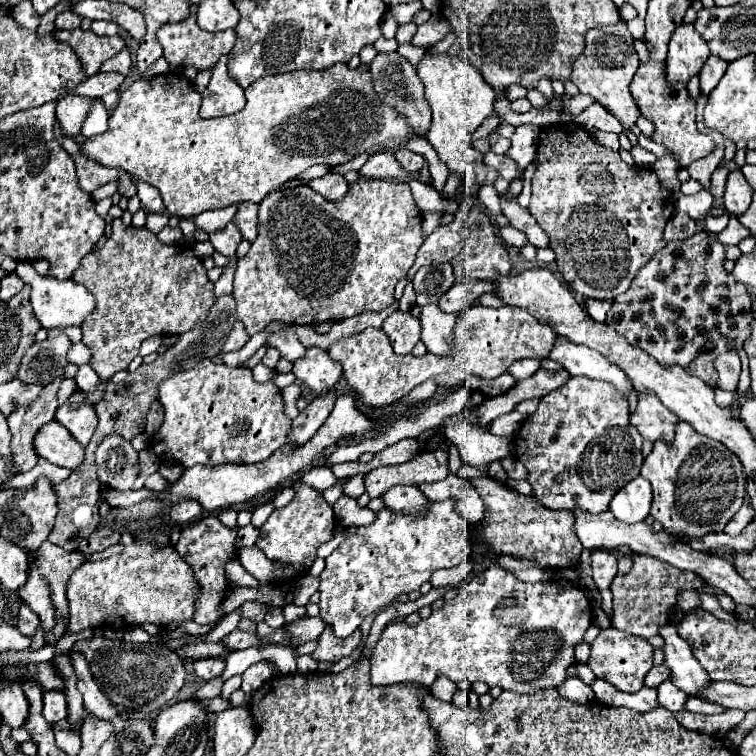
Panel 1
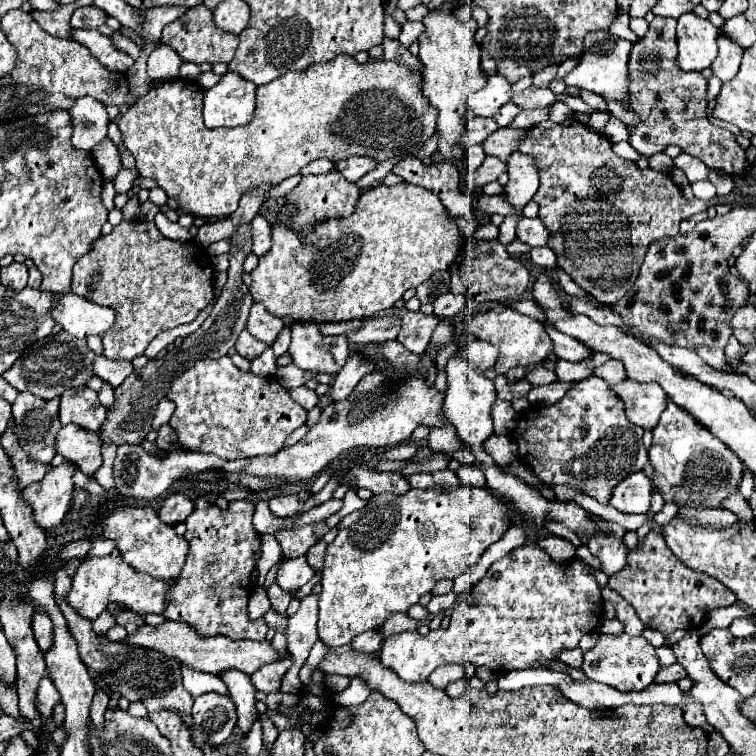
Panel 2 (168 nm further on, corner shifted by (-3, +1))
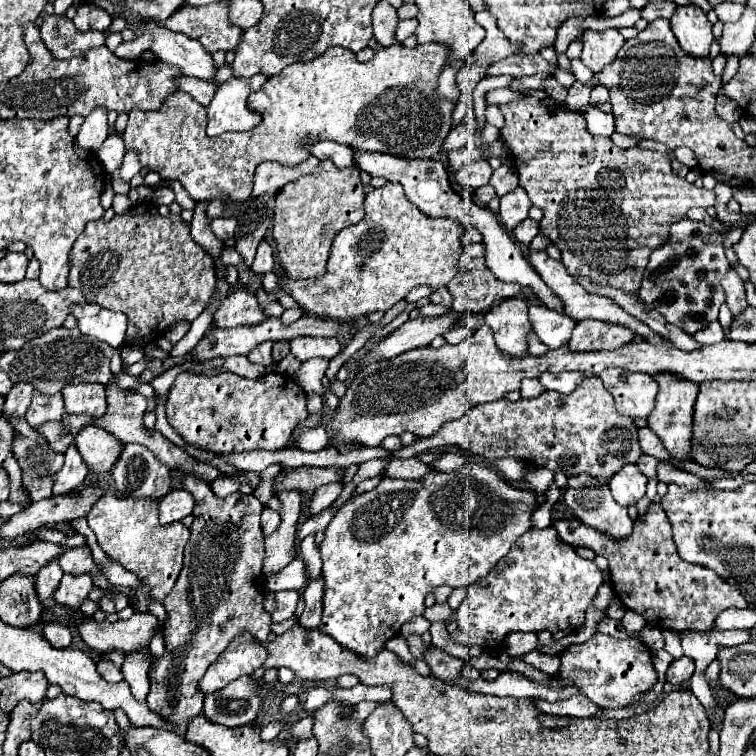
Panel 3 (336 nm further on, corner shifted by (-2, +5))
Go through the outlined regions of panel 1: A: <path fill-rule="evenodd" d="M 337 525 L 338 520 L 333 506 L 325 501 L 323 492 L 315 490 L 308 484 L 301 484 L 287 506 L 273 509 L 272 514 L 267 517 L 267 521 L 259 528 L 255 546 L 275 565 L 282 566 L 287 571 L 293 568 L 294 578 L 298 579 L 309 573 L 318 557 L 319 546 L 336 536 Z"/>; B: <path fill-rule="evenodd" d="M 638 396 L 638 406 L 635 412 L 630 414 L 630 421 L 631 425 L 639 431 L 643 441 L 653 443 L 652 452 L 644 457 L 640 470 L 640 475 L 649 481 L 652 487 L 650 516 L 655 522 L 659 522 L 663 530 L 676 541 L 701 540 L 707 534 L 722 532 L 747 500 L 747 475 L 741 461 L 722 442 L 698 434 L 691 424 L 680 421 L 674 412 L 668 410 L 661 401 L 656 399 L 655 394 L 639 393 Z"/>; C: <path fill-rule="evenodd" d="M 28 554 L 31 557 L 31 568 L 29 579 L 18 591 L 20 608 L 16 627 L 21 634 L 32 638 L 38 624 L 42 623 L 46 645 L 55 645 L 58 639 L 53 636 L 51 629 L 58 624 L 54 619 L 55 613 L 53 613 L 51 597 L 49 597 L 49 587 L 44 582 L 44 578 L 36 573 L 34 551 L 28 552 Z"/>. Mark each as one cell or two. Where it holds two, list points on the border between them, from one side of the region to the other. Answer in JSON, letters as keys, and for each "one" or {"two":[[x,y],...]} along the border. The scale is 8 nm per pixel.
{"A":"one","B":{"two":[[679,420],[674,429],[673,440],[670,444],[665,444],[660,440],[653,443]]},"C":{"two":[[20,601],[23,601],[38,615],[40,622]]}}

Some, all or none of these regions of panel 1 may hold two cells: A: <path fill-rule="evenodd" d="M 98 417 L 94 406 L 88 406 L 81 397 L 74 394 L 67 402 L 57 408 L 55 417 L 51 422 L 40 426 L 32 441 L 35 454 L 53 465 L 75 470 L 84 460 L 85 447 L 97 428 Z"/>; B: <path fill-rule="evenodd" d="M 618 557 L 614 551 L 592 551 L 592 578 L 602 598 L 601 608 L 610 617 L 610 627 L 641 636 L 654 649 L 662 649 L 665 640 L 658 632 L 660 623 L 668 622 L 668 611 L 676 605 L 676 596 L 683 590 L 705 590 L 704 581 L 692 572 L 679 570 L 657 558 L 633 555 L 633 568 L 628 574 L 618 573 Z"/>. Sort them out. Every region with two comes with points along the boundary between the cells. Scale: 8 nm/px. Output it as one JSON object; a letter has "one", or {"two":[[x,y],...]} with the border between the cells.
{"A":{"two":[[53,419],[56,419],[84,447]]},"B":{"two":[[618,573],[609,584],[611,592],[611,613],[609,616]]}}

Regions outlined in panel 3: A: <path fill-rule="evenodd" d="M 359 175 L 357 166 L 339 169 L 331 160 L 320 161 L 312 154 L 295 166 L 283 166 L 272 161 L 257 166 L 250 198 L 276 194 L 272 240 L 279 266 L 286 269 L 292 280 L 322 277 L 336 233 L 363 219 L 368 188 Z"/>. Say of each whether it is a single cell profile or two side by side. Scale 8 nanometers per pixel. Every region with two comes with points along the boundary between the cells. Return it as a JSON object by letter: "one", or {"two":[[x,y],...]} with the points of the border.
{"A":{"two":[[320,161],[311,172],[302,174],[288,182],[275,193]]}}

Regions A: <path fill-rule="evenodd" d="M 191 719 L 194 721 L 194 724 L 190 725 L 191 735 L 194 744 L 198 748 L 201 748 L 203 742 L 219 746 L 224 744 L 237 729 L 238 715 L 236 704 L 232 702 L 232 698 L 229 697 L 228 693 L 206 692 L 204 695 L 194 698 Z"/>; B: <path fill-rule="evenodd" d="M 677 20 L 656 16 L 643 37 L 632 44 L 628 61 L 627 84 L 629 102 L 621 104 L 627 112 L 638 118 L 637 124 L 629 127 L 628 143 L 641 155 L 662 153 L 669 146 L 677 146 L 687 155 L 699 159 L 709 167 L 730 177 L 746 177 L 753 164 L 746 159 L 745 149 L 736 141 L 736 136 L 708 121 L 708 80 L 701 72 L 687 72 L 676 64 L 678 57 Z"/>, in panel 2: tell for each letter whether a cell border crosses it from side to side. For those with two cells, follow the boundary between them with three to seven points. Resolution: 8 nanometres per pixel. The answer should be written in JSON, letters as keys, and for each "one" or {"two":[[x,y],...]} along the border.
{"A":"one","B":"one"}

